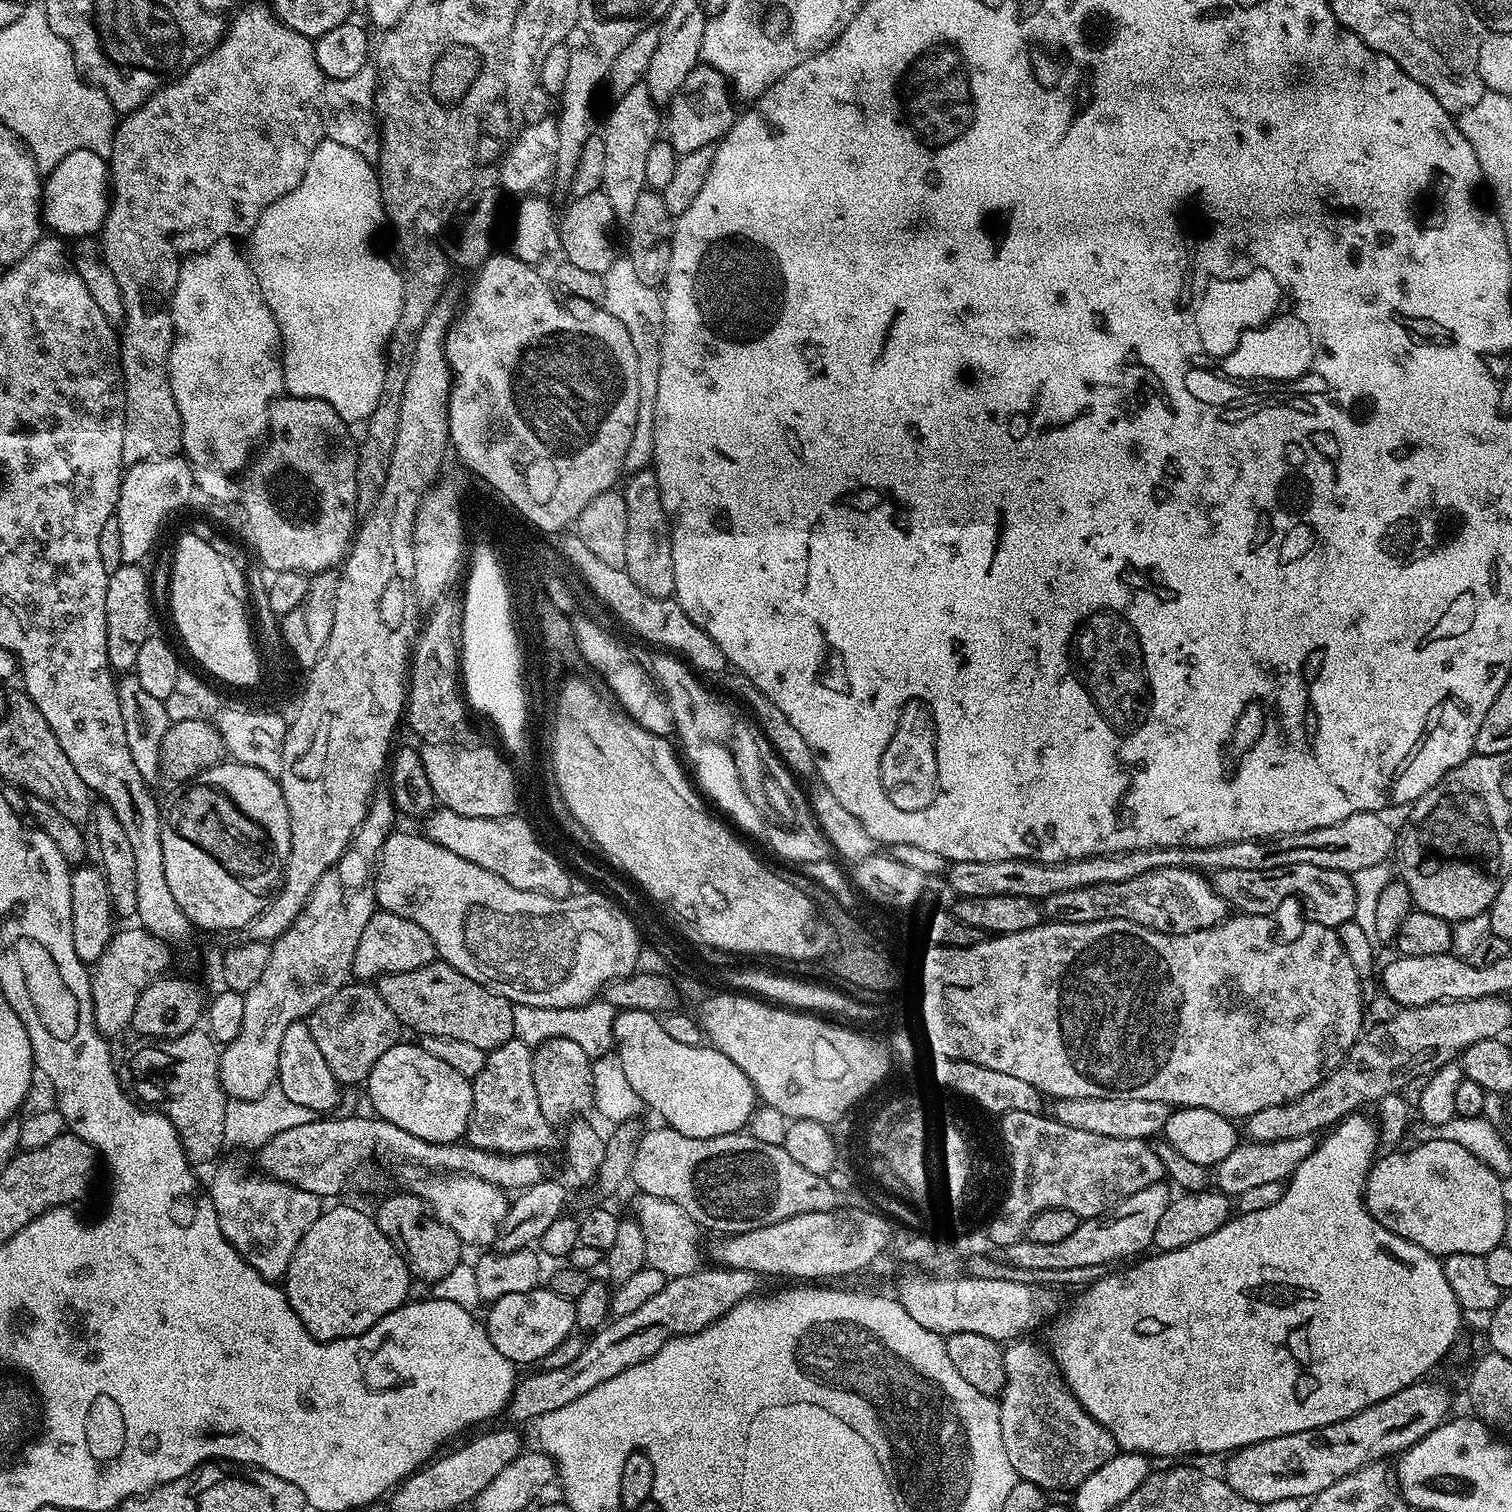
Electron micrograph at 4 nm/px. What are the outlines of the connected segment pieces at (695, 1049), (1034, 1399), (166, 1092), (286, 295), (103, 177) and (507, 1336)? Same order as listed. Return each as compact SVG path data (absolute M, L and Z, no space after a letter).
M639 1008L621 1011L613 1023L613 1034L618 1038L618 1059L626 1074L626 1082L634 1086L634 1094L638 1094L649 1109L653 1108L667 1127L690 1138L725 1136L749 1127L749 1120L758 1107L756 1088L751 1078L715 1046L685 1046L666 1034L661 1021L653 1013L641 1012Z
M1028 1340L1009 1343L1003 1349L1004 1389L998 1397L1002 1446L1006 1446L1006 1458L1010 1458L1010 1466L1014 1466L1020 1480L1029 1480L1031 1484L1037 1484L1042 1490L1049 1490L1048 1488L1075 1490L1104 1463L1106 1436L1100 1425L1080 1408L1071 1392L1065 1390L1059 1383L1052 1384L1058 1380L1058 1376L1045 1349L1043 1352L1038 1345L1026 1341Z
M193 1030L159 1046L140 1048L132 1056L132 1076L140 1091L139 1099L167 1116L193 1165L208 1164L225 1147L226 1106L230 1103L220 1084L218 1045L207 1031Z
M325 138L314 150L302 182L271 204L250 233L254 284L280 327L287 395L324 400L345 422L367 421L382 403L386 349L402 314L401 269L372 245L385 224L380 177L373 161Z
M79 148L68 152L60 160L55 161L52 173L46 176L46 216L53 220L61 233L68 232L71 228L81 228L88 234L91 228L99 229L108 215L110 203L110 164L101 153L94 150Z
M541 1286L523 1292L522 1294L506 1294L506 1298L498 1298L491 1301L488 1312L488 1324L486 1320L486 1331L494 1350L511 1360L513 1365L532 1364L535 1360L543 1361L552 1351L559 1347L566 1337L573 1334L578 1324L577 1305L567 1300L562 1294L554 1294L551 1287Z

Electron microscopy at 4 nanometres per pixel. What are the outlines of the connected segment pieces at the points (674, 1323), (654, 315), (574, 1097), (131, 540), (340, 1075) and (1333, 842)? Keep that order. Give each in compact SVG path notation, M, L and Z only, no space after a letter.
M705 1267L685 1276L671 1277L664 1288L654 1294L654 1298L650 1298L650 1302L638 1306L634 1314L613 1319L613 1324L605 1332L598 1333L593 1340L589 1339L582 1354L574 1362L562 1368L551 1367L548 1372L528 1376L525 1380L523 1377L514 1389L506 1416L512 1420L539 1421L550 1410L582 1398L582 1394L594 1390L597 1385L624 1372L630 1366L649 1360L665 1340L669 1339L670 1334L691 1334L709 1328L750 1294L749 1273L737 1268L715 1267Z
M627 274L616 285L605 291L602 307L622 326L626 326L626 334L630 334L630 342L634 342L634 354L638 362L638 418L634 422L634 434L630 442L630 450L626 450L624 468L629 473L643 472L653 463L654 414L658 398L658 374L660 373L660 343L664 329L664 302L657 289L646 286L646 282L638 282L635 275Z
M564 1039L545 1040L535 1049L532 1058L534 1086L538 1090L538 1102L546 1122L554 1126L567 1125L576 1115L584 1112L594 1104L592 1091L592 1064L586 1050L576 1042Z
M183 455L162 456L131 465L120 482L120 502L114 513L122 534L125 564L137 564L152 548L164 519L176 512L194 493L192 466Z
M368 982L345 983L306 1017L306 1023L318 1050L322 1050L322 1058L326 1058L326 1066L330 1066L336 1079L344 1086L363 1085L374 1062L402 1040L399 1018L390 1006L386 1006L379 987Z
M1356 812L1340 824L1331 824L1325 828L1315 828L1306 834L1308 840L1308 854L1300 848L1288 848L1284 852L1285 865L1296 861L1306 861L1311 866L1329 868L1335 872L1355 874L1362 869L1373 868L1383 863L1386 856L1395 849L1398 836L1395 836L1391 826L1384 820L1384 816L1375 812Z

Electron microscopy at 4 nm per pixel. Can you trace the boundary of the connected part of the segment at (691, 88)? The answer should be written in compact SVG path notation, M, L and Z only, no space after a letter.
M697 66L686 78L683 91L688 100L677 98L671 101L672 113L666 116L662 132L667 143L677 154L698 150L700 147L715 145L723 140L734 123L734 116L728 113L728 92L730 84L723 72L711 66Z

